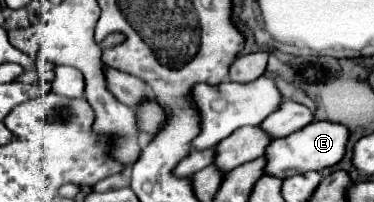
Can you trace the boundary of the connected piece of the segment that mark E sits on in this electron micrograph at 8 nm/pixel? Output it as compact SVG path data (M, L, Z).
M312 121L308 123L308 127L302 127L300 131L294 131L288 137L272 139L272 141L274 143L268 145L268 151L264 151L264 159L266 159L264 173L276 175L278 179L286 179L306 171L320 171L324 167L336 165L344 157L348 129L344 125L330 123L330 121Z

